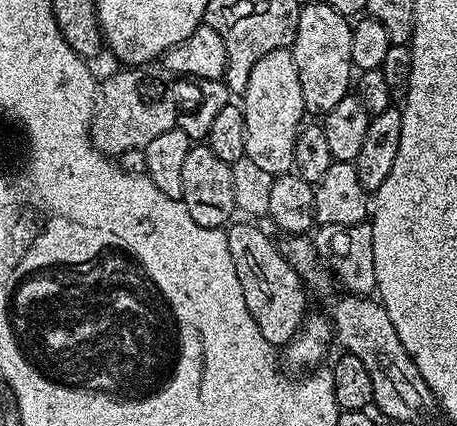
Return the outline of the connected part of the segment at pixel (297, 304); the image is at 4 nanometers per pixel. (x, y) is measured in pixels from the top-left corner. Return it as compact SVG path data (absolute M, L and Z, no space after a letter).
M255 223L227 225L228 245L230 246L230 258L234 258L234 270L238 274L238 282L242 282L242 298L246 298L246 310L249 316L258 322L258 330L262 330L262 338L274 346L287 346L296 337L296 331L304 324L304 318L308 309L308 296L306 285L300 279L299 274L286 262L286 258L280 253L277 241L271 240L260 228L255 228Z

